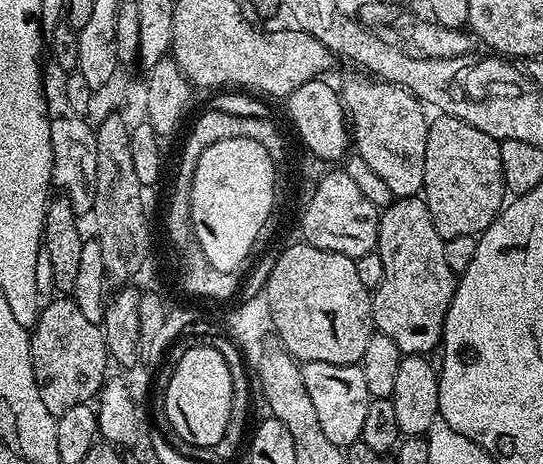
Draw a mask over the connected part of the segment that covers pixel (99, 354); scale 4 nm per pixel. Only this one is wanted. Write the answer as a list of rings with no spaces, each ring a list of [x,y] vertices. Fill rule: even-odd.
[[[60,296],[37,313],[29,340],[31,362],[38,386],[38,403],[56,417],[79,404],[95,401],[104,387],[110,357],[101,325],[89,322],[68,296]]]

